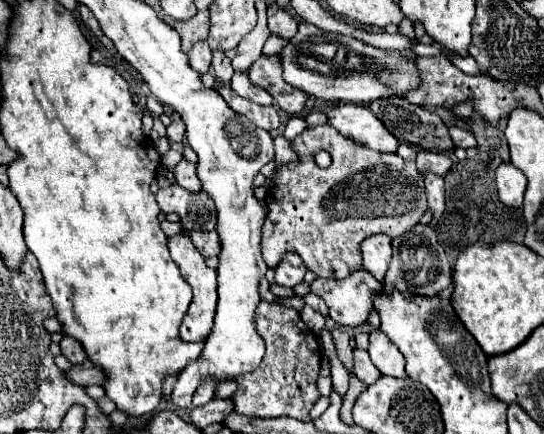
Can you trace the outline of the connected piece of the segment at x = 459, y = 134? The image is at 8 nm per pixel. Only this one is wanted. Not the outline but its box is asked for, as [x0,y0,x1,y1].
[448,127,476,149]

